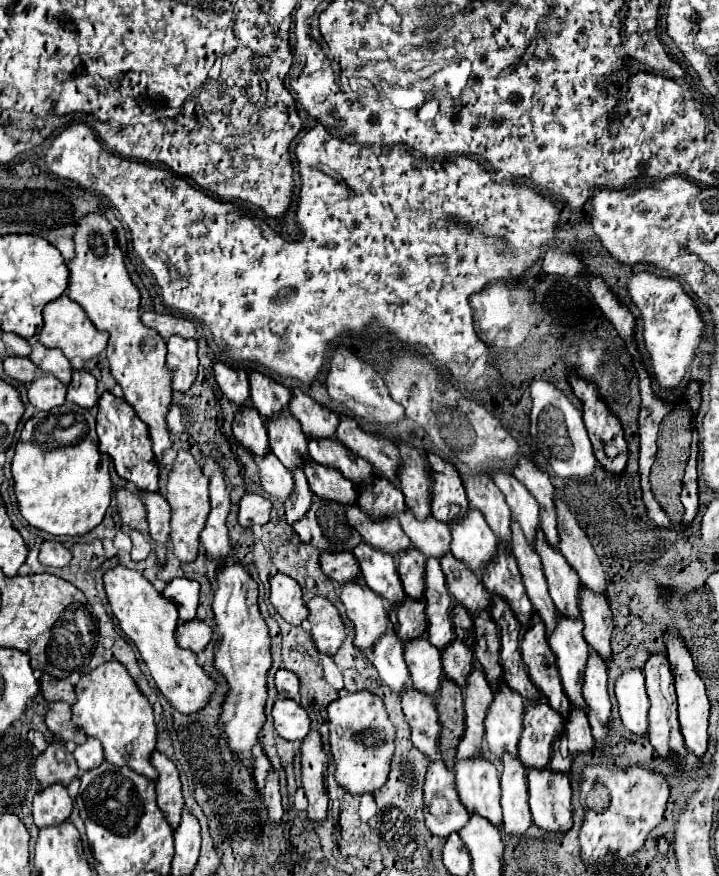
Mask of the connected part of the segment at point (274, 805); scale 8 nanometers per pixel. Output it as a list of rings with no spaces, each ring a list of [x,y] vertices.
[[[272,769],[268,779],[266,779],[266,787],[264,787],[264,799],[270,811],[270,819],[278,825],[282,819],[282,803],[280,803],[280,787],[278,787],[278,773]]]

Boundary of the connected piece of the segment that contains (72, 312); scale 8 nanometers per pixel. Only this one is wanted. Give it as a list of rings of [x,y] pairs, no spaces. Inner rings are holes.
[[[62,295],[60,299],[48,303],[48,307],[44,307],[44,329],[38,335],[38,341],[44,347],[58,347],[64,351],[64,355],[68,359],[80,357],[80,359],[94,359],[98,357],[108,343],[108,333],[106,331],[98,331],[92,321],[88,319],[88,315],[84,313],[84,309],[72,301],[68,295]]]

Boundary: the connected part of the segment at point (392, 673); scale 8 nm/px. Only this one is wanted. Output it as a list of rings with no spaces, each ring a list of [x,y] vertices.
[[[388,629],[374,645],[372,645],[372,665],[376,667],[380,679],[394,689],[394,693],[402,695],[404,687],[410,683],[410,675],[404,661],[404,649],[402,639],[394,633],[394,629]]]

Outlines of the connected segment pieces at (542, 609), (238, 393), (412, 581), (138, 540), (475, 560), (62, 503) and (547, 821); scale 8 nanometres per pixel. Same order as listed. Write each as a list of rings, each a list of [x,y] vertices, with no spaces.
[[[512,519],[510,529],[512,529],[512,551],[518,559],[518,567],[520,567],[522,579],[524,579],[526,593],[532,601],[532,607],[538,611],[540,619],[544,621],[546,633],[550,635],[552,627],[556,625],[556,607],[554,607],[550,593],[548,593],[548,585],[546,585],[540,557],[532,549],[532,545],[524,539],[524,533],[520,531],[520,525],[514,519]]]
[[[216,363],[214,365],[214,375],[216,381],[222,389],[222,393],[234,401],[236,405],[244,405],[250,397],[250,383],[248,383],[248,375],[242,367],[230,367],[226,363]]]
[[[416,547],[398,553],[398,575],[406,595],[412,599],[420,599],[424,595],[424,563],[426,557]]]
[[[132,531],[130,537],[132,537],[132,543],[134,543],[134,545],[132,545],[132,551],[130,551],[132,559],[134,559],[134,561],[146,559],[146,557],[152,553],[152,545],[150,545],[150,541],[146,539],[146,535],[140,533],[140,531]]]
[[[468,509],[460,519],[450,521],[450,531],[450,551],[456,555],[456,559],[464,561],[474,573],[480,575],[480,567],[492,559],[498,543],[484,515],[478,509]]]
[[[64,403],[52,411],[38,411],[26,421],[12,461],[14,491],[22,517],[50,535],[86,535],[102,523],[112,497],[108,473],[110,457],[98,451],[96,409]]]
[[[550,765],[544,769],[532,767],[528,771],[528,793],[530,793],[530,811],[534,823],[550,833],[566,833],[572,827],[572,789],[564,773],[552,771]]]

